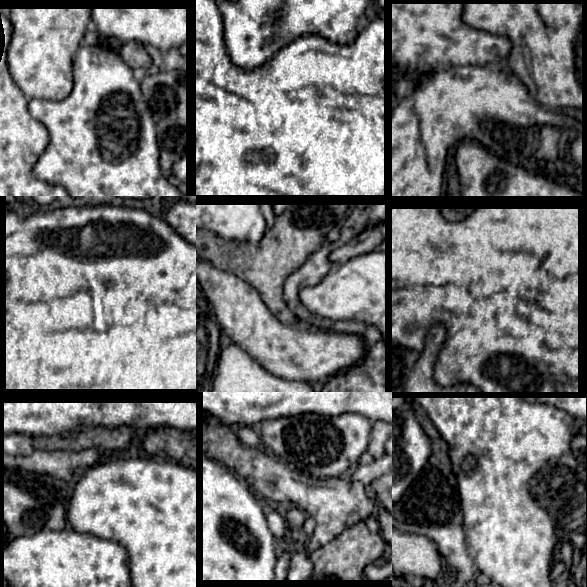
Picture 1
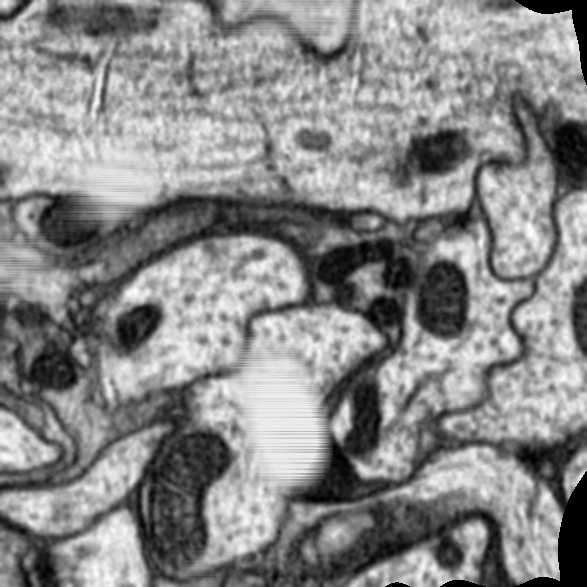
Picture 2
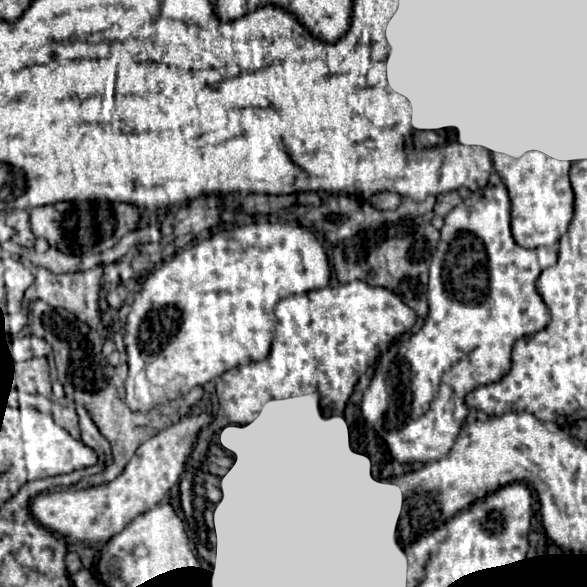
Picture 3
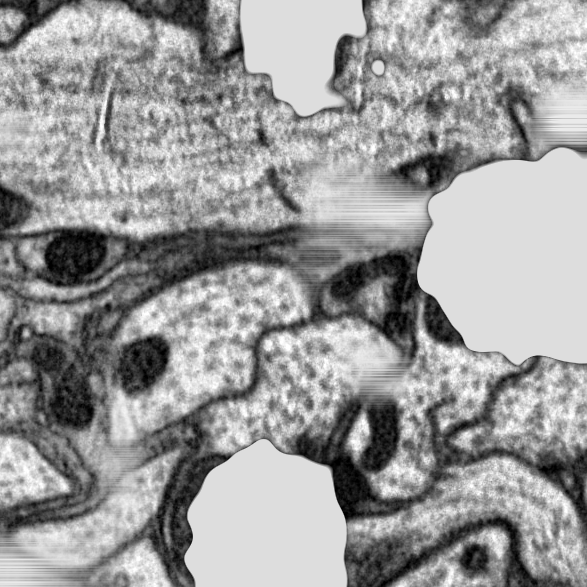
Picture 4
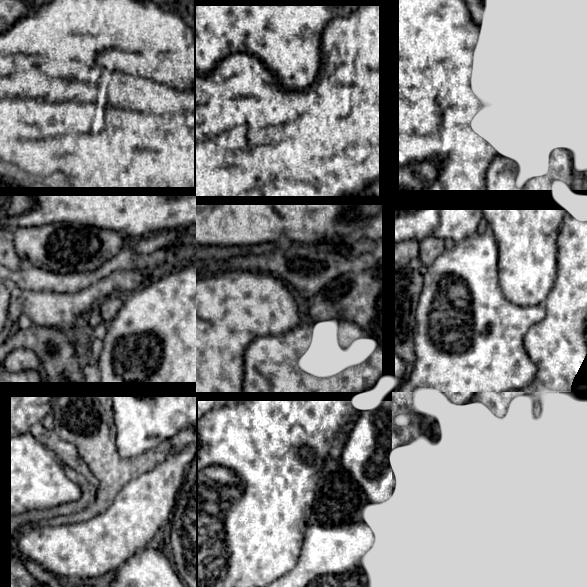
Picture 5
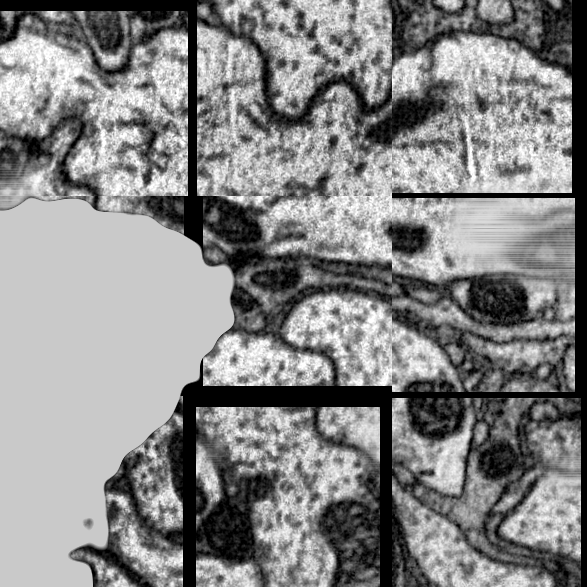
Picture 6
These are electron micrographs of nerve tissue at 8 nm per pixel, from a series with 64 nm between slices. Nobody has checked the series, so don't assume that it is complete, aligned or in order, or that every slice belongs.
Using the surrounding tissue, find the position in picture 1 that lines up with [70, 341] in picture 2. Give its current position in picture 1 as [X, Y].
[311, 559]

